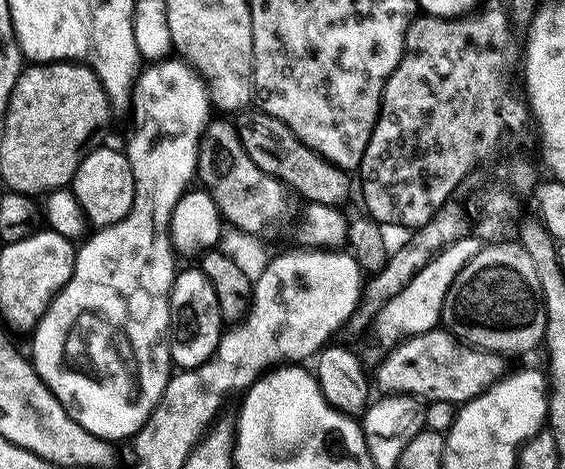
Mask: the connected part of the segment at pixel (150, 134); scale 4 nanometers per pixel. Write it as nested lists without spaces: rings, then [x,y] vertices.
[[[172,58],[149,62],[136,76],[136,86],[132,88],[132,132],[126,146],[134,173],[134,205],[130,213],[112,227],[93,230],[93,235],[79,244],[70,281],[52,298],[48,312],[31,332],[30,362],[40,380],[82,429],[109,441],[128,441],[135,436],[151,417],[174,371],[168,351],[168,297],[178,274],[178,256],[172,245],[170,221],[174,205],[198,175],[200,144],[210,122],[210,92],[191,63]]]

